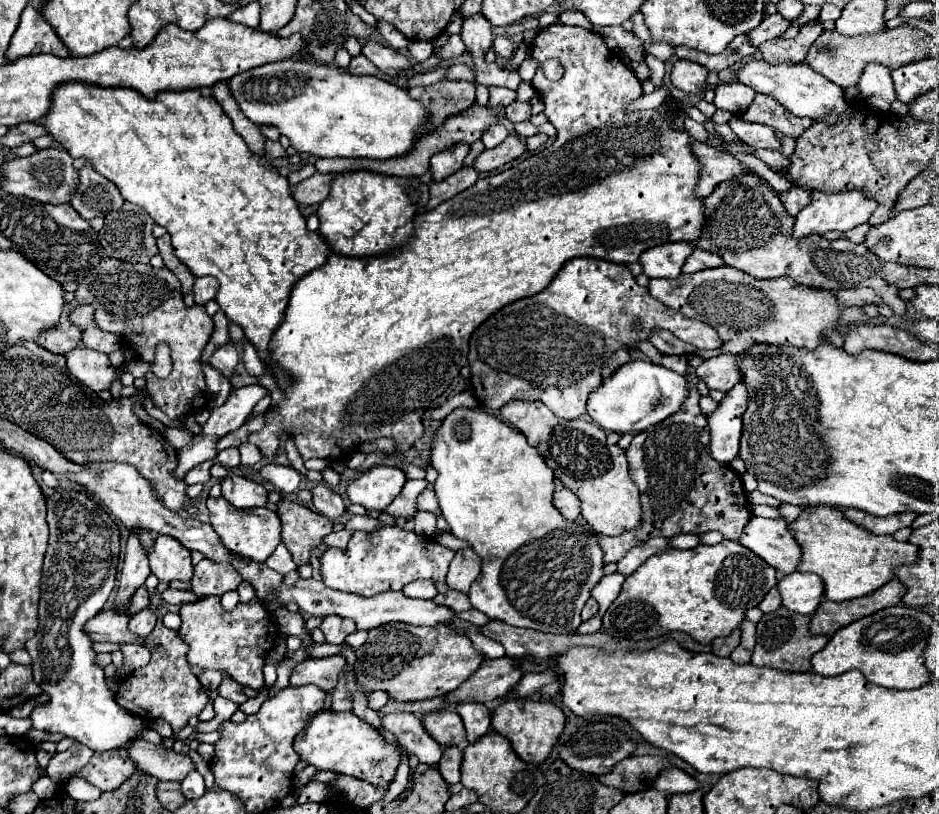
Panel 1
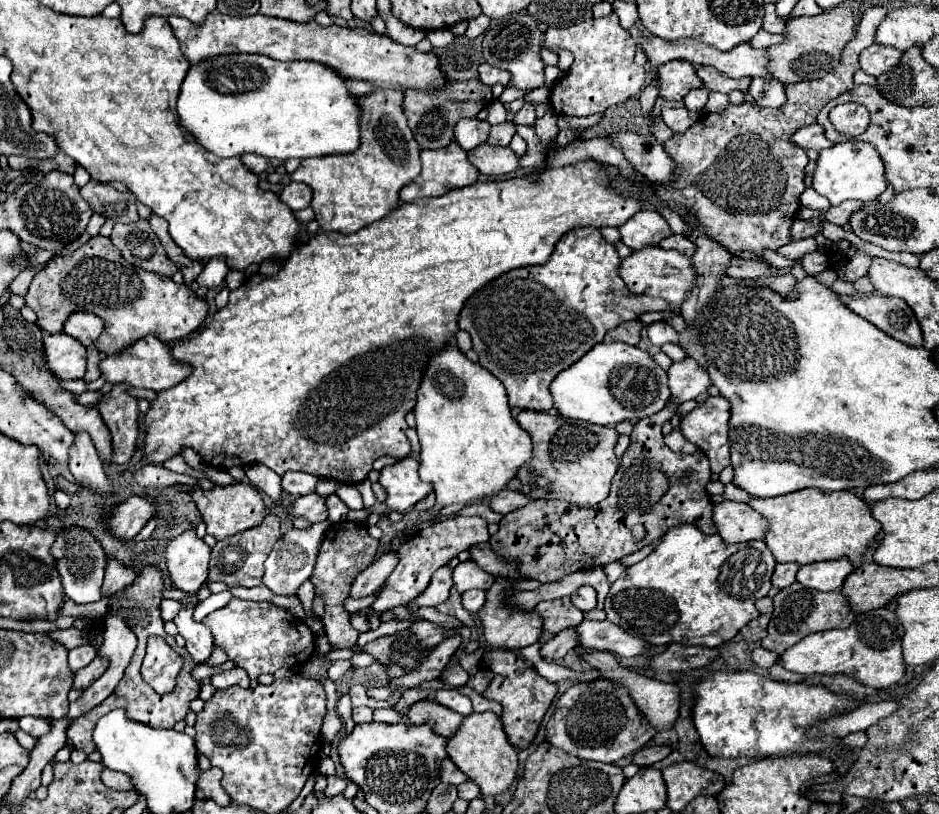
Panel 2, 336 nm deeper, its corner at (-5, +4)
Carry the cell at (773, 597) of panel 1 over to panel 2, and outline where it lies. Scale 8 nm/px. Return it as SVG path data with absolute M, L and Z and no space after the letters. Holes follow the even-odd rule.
M789 562L789 564L777 564L775 566L775 572L773 572L773 586L775 588L787 588L795 582L795 574L799 570L799 564L797 562Z

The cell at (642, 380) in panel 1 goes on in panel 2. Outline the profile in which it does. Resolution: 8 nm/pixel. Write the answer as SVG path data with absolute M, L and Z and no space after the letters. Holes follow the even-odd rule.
M601 342L593 346L581 360L559 372L549 390L553 406L561 416L601 426L615 426L623 420L635 424L663 410L669 400L665 370L661 370L647 352L625 342Z

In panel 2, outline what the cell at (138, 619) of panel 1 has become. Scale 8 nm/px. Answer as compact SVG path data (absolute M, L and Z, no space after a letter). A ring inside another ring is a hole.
M97 656L87 668L75 672L75 676L73 676L73 688L77 688L77 690L89 688L101 676L101 672L105 672L105 668L107 668L107 660Z

